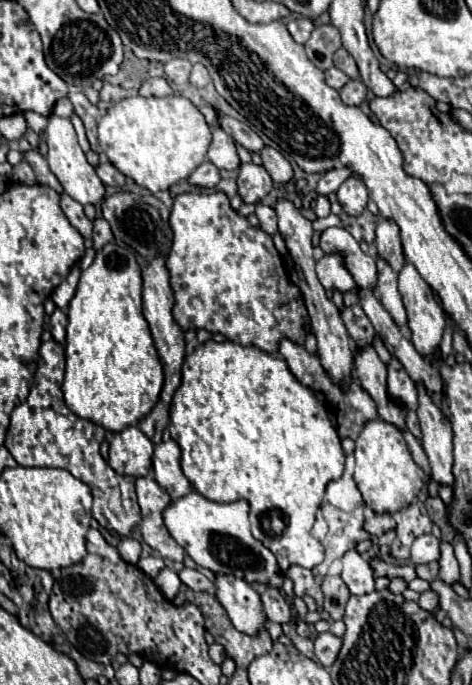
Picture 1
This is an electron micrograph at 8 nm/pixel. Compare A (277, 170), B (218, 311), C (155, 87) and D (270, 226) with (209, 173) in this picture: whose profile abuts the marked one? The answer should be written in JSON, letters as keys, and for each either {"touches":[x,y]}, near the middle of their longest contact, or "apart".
{"A":"apart","B":{"touches":[204,190]},"C":"apart","D":"apart"}

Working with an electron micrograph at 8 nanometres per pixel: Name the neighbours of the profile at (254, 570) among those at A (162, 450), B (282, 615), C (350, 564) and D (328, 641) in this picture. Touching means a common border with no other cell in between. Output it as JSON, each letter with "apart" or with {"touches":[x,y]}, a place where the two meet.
{"A":{"touches":[183,496]},"B":{"touches":[272,586]},"C":"apart","D":"apart"}

